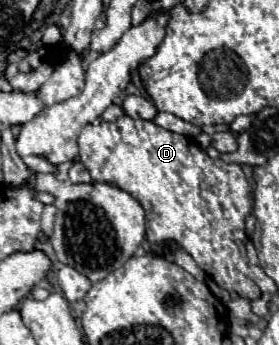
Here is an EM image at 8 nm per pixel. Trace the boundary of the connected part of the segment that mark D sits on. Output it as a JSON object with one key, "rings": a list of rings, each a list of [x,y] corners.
{"rings":[[[122,115],[120,119],[108,123],[88,123],[82,127],[78,137],[80,147],[80,163],[90,171],[92,181],[116,185],[130,195],[134,195],[146,213],[146,235],[148,241],[170,241],[174,239],[186,253],[194,257],[194,261],[226,291],[234,291],[240,297],[258,299],[260,289],[244,275],[248,257],[246,257],[246,231],[244,219],[252,211],[252,189],[246,181],[246,175],[240,165],[224,163],[222,159],[210,159],[206,151],[200,149],[198,143],[186,141],[186,135],[172,133],[168,129],[156,127],[152,121],[132,119]]]}

